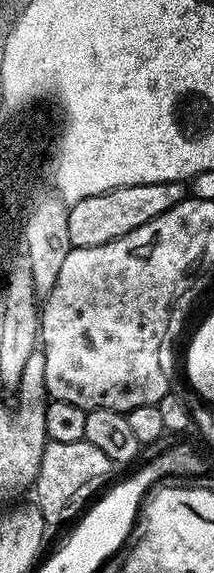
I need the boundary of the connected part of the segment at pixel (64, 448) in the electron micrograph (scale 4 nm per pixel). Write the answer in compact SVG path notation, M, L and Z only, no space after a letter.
M85 440L73 444L48 441L33 487L33 502L42 512L44 523L67 522L82 515L88 503L112 481L111 470L113 463L109 456Z

